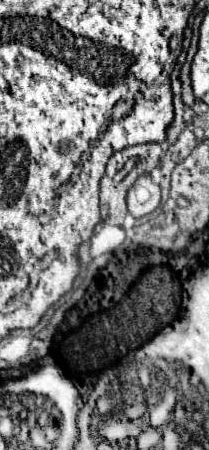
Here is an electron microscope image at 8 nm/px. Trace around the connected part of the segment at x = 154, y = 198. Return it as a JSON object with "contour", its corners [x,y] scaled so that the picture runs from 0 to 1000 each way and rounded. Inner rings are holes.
{"contour":[[[675,391],[675,396],[636,409],[636,418],[617,422],[617,436],[608,436],[617,476],[646,480],[646,484],[703,480],[703,476],[722,476],[732,467],[751,467],[761,444],[770,444],[770,422],[761,422],[761,413],[742,413],[742,409],[713,400],[713,391]]]}

